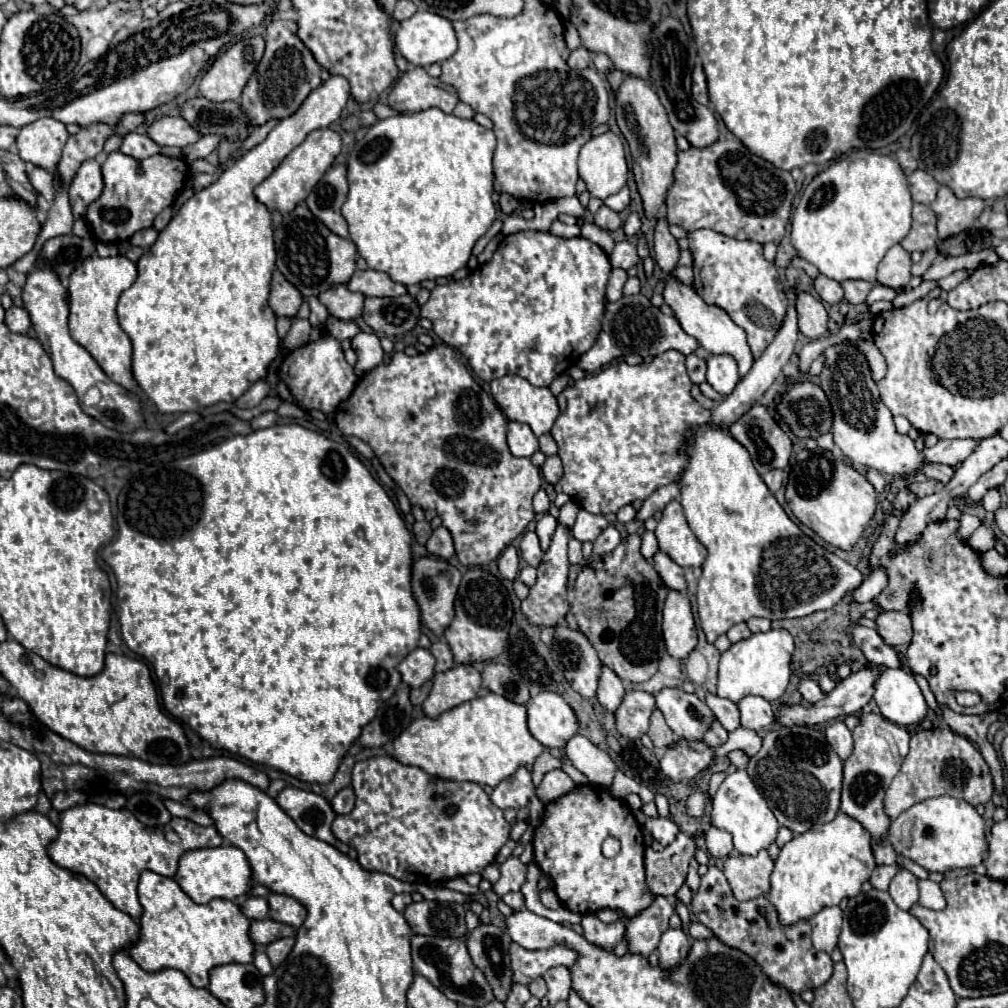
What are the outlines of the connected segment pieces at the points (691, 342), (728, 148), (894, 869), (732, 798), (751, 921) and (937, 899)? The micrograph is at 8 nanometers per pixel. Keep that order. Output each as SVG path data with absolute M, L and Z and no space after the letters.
M623 296L617 302L607 302L601 334L593 344L593 348L579 358L579 368L583 368L585 372L597 372L611 360L627 354L639 354L641 358L647 358L647 356L659 356L667 350L677 350L689 356L695 354L697 348L699 342L681 328L675 316L665 316L645 296Z
M721 138L707 148L691 146L689 150L677 152L673 184L665 198L667 220L669 224L683 226L687 232L693 232L699 228L711 228L715 232L721 232L737 240L755 240L759 244L765 244L765 242L779 244L779 240L785 234L787 220L791 216L791 204L795 198L795 192L797 192L795 180L791 178L789 172L779 170L771 162L751 154L739 140Z
M893 864L893 866L877 866L871 874L871 884L877 888L877 890L887 890L889 888L889 882L891 878L901 870L899 864Z
M745 770L731 772L719 786L719 790L713 798L713 804L711 804L711 822L713 822L713 826L717 826L721 830L731 832L735 850L741 854L749 854L749 856L755 856L759 850L763 850L771 842L775 842L775 836L779 830L779 824L777 824L773 812L769 810L767 802L761 798L759 790L755 788L753 780L749 778L749 774Z
M709 866L709 872L701 876L701 886L693 898L693 914L727 946L749 954L775 984L785 986L789 992L801 994L803 990L815 990L831 978L833 960L827 952L817 952L813 948L811 926L807 920L795 922L793 926L781 926L777 910L773 910L767 894L739 902L717 866Z
M919 880L919 906L925 906L929 910L943 910L945 908L945 896L937 882L933 880Z

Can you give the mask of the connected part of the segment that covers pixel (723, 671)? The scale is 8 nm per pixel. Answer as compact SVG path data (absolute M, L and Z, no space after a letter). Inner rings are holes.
M771 628L769 632L751 634L749 638L731 644L721 654L717 694L721 698L729 698L733 702L739 702L739 698L743 698L747 694L763 696L769 702L779 700L791 678L793 650L795 650L793 636L785 628Z

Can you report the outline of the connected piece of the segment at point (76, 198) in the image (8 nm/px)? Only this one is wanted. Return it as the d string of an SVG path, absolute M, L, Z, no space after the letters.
M85 160L69 186L69 202L75 218L87 214L87 208L101 196L103 186L101 166L95 160Z

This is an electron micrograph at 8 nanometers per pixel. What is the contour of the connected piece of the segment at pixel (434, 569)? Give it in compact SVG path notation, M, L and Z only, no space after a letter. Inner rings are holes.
M421 558L413 562L413 594L421 610L423 622L435 632L443 634L445 626L453 620L453 602L457 596L457 588L461 582L461 572L441 558Z

